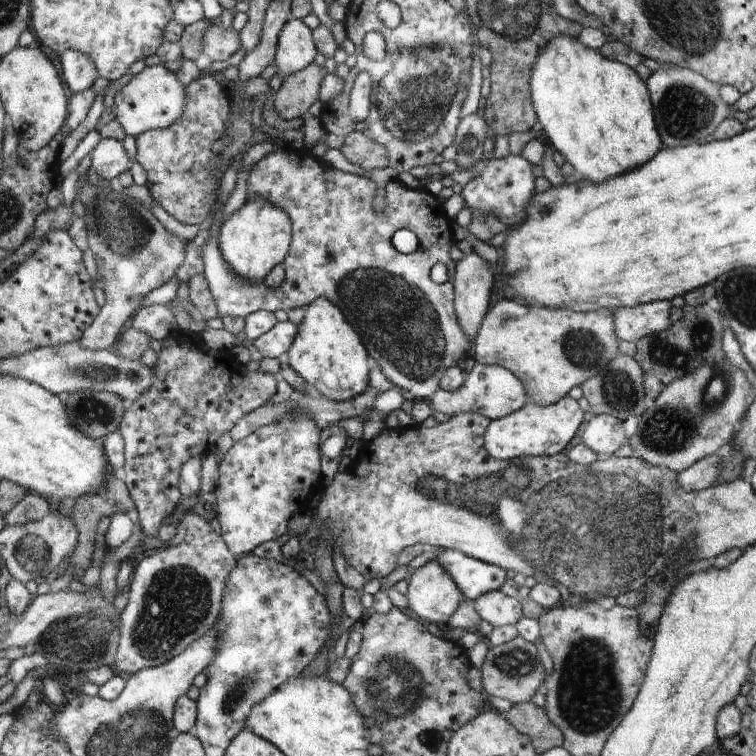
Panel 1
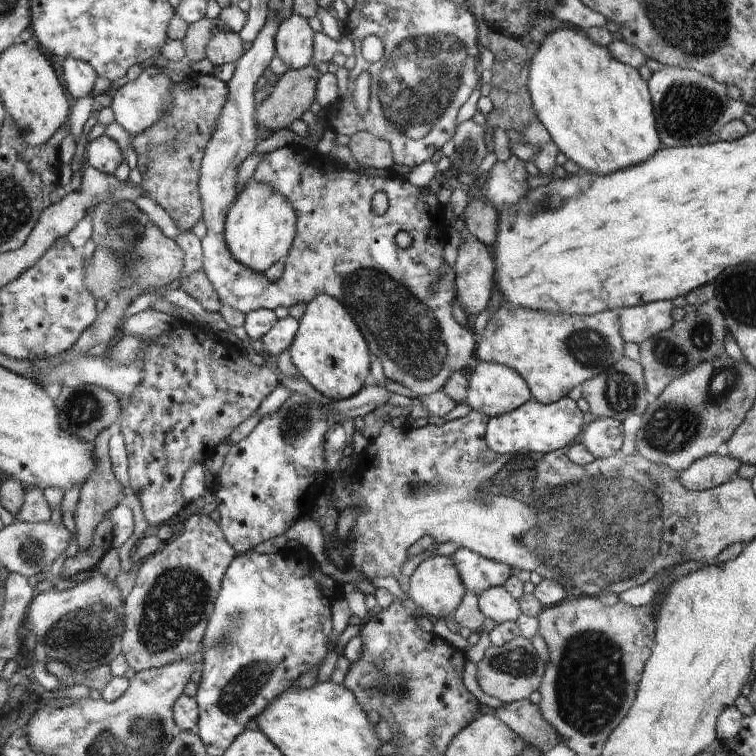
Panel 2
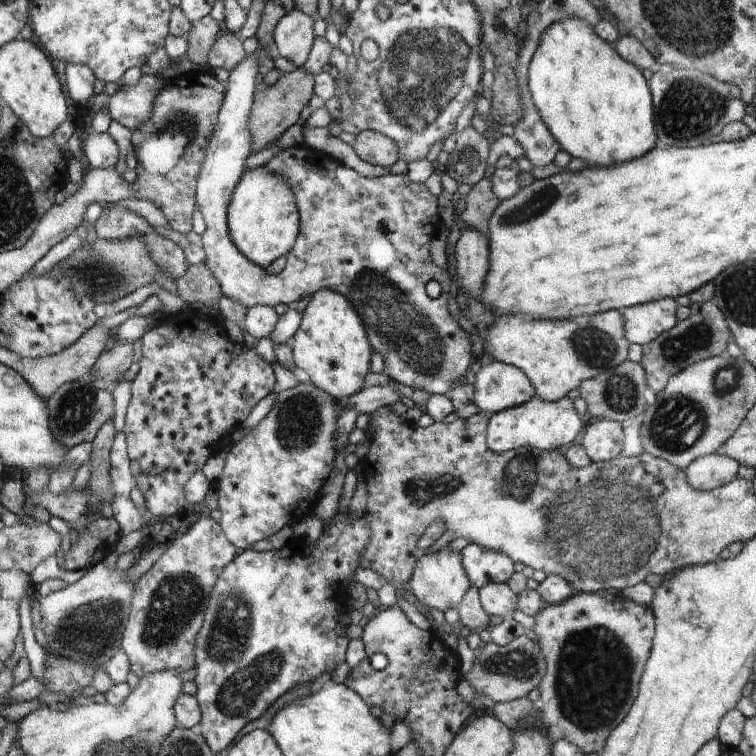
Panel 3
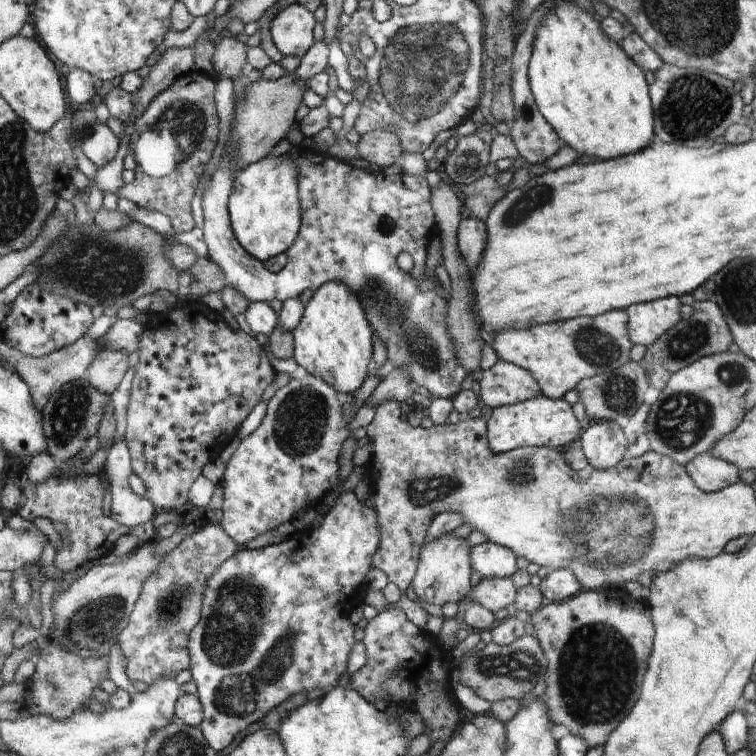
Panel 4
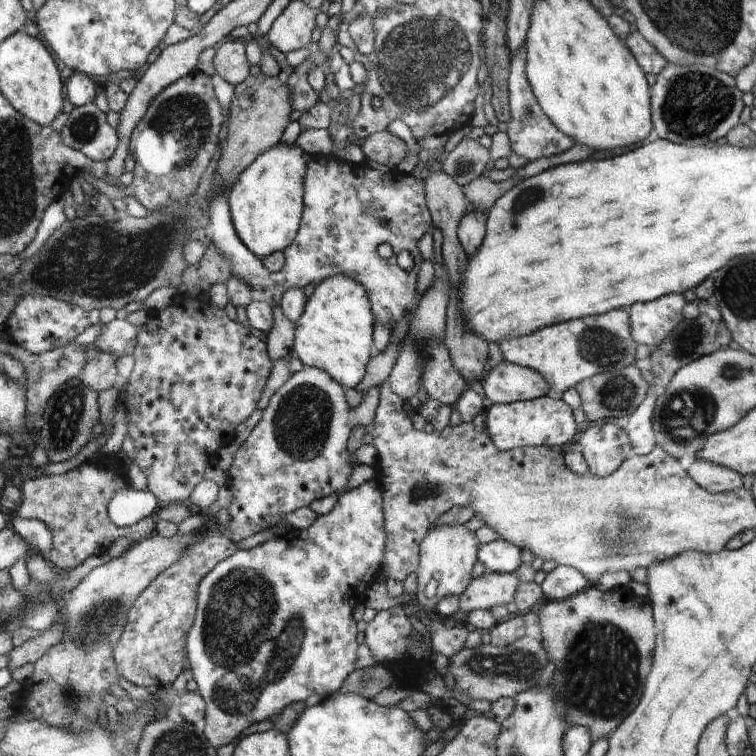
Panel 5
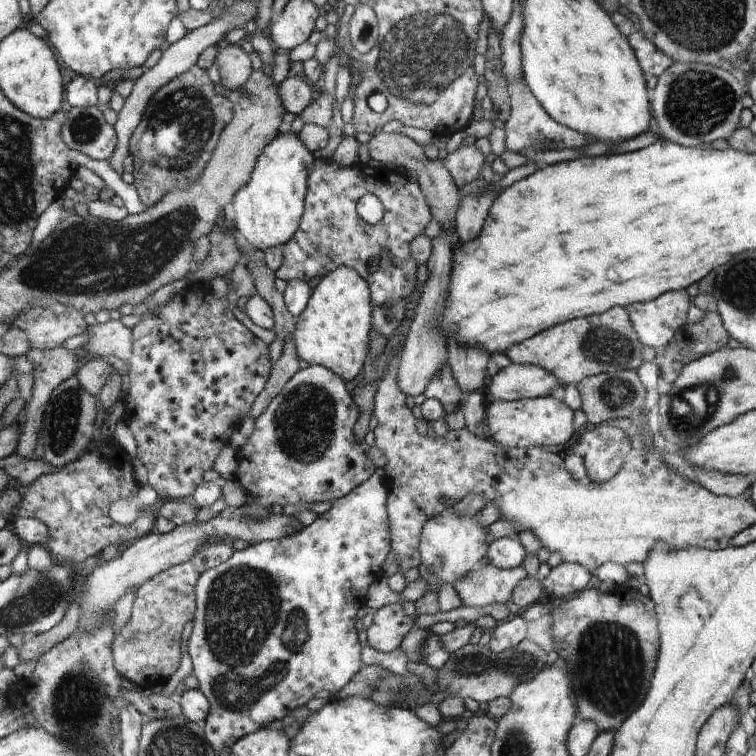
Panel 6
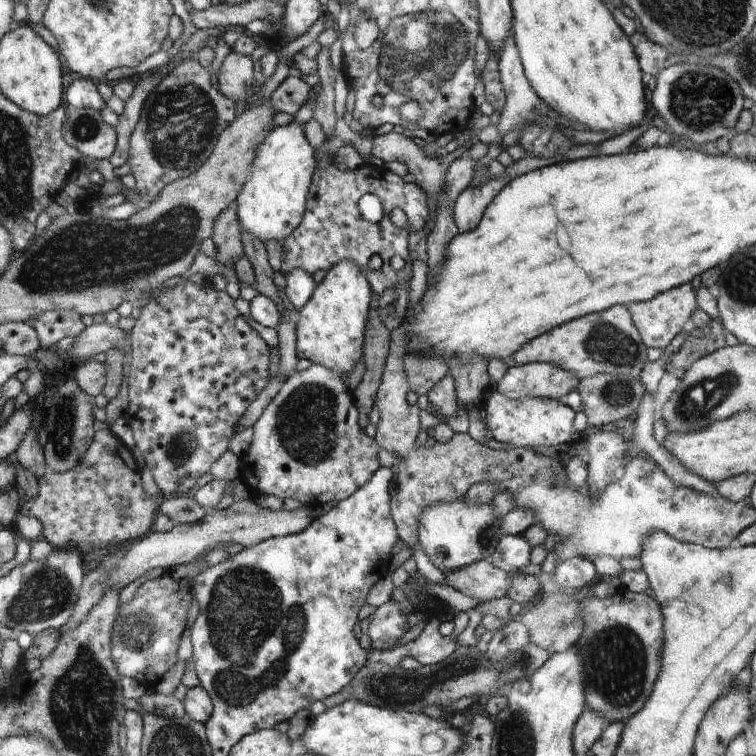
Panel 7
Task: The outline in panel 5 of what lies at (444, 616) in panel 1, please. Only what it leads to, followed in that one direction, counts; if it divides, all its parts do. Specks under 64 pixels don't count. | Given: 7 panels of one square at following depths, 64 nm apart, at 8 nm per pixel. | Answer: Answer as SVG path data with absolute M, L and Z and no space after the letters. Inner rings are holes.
M438 525L428 533L421 543L420 563L416 573L418 589L415 607L431 614L445 596L461 596L471 582L472 570L480 552L481 542L475 532L469 532L465 525Z

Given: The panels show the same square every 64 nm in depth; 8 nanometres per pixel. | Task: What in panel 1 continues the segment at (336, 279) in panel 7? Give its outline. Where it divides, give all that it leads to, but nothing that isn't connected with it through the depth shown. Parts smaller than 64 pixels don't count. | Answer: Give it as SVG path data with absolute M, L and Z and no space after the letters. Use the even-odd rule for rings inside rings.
M318 298L305 310L296 338L285 358L292 370L312 385L319 396L342 402L352 400L366 391L370 374L366 351L361 336L345 318L341 308L329 299Z

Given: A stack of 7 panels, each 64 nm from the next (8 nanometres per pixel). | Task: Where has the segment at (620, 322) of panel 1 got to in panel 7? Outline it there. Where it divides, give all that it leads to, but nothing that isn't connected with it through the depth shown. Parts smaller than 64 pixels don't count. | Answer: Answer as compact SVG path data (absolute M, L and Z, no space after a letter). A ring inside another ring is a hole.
M690 284L668 290L666 294L658 294L658 298L652 298L648 302L640 302L630 306L633 322L637 325L640 331L641 339L646 346L665 349L672 338L676 334L680 334L684 330L684 324L688 322L688 318L692 316L692 312L698 308L696 304L696 294L692 292Z

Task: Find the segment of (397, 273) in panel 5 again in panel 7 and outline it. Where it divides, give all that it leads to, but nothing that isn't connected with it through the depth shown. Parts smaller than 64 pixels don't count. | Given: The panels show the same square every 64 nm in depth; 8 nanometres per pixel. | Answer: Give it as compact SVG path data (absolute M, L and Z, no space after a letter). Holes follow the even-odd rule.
M332 164L330 166L326 166L326 168L320 168L318 167L318 172L314 174L313 176L313 184L310 185L309 188L309 196L308 196L308 202L306 202L306 209L304 214L304 220L301 221L300 228L294 230L292 234L289 234L289 236L286 238L286 247L287 247L287 261L281 266L281 269L279 270L283 275L288 275L294 268L302 268L302 270L306 270L308 274L314 274L314 272L318 272L318 270L329 270L332 269L333 266L336 266L340 264L342 261L346 260L352 260L352 262L356 262L358 266L362 268L362 270L365 271L365 274L369 278L369 282L371 283L371 286L373 288L373 292L376 292L378 296L381 296L382 292L386 292L388 288L394 288L394 286L404 286L404 284L409 284L410 282L410 276L412 276L412 264L410 264L410 256L409 256L409 250L408 250L408 241L407 237L408 234L410 234L410 230L422 230L424 226L426 226L426 220L428 220L428 216L430 216L430 208L428 207L428 200L427 200L427 194L425 191L421 189L421 187L416 183L407 183L403 180L403 176L394 174L389 168L387 168L385 165L376 165L376 164L362 164L360 168L357 168L356 170L346 170L346 172L340 172L338 168L336 168L336 165ZM364 194L374 194L376 198L381 199L382 203L382 210L384 211L384 216L382 216L382 220L380 222L376 222L372 224L372 222L366 222L362 216L360 216L360 210L358 210L358 201ZM394 208L400 208L400 210L403 210L405 213L407 213L408 218L408 227L410 230L407 230L406 228L400 228L394 226L392 224L392 220L390 220L390 214L392 214L392 210ZM395 255L399 255L402 257L402 259L405 262L404 267L401 270L393 270L391 265L391 259ZM373 256L380 256L382 260L382 265L379 269L372 269L370 267L370 260Z

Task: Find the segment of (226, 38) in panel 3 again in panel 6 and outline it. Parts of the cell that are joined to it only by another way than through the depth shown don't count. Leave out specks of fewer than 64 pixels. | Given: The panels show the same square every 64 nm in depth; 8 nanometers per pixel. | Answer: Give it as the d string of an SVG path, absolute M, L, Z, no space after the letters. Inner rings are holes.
M240 42L222 43L218 47L215 62L220 69L222 86L226 91L240 89L253 75L250 56L241 48Z

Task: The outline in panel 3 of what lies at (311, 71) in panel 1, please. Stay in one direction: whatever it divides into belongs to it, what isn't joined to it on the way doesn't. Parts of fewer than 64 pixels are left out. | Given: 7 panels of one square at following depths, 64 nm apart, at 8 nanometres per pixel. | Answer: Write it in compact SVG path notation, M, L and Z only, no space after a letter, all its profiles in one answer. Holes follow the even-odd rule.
M298 67L292 72L285 72L284 76L278 79L275 84L258 86L257 93L254 94L250 116L248 116L248 130L250 130L250 138L252 138L250 154L272 146L292 124L302 120L300 112L304 106L309 104L310 98L314 95L315 81L316 78L313 74Z

